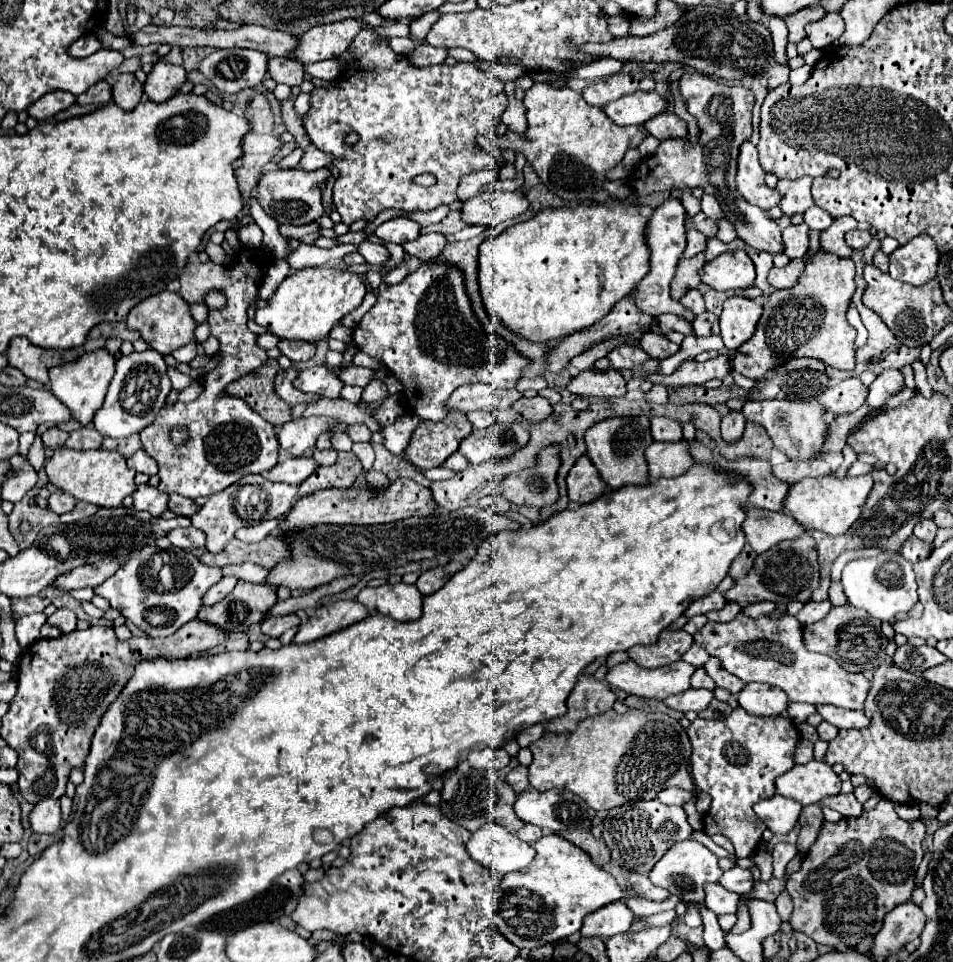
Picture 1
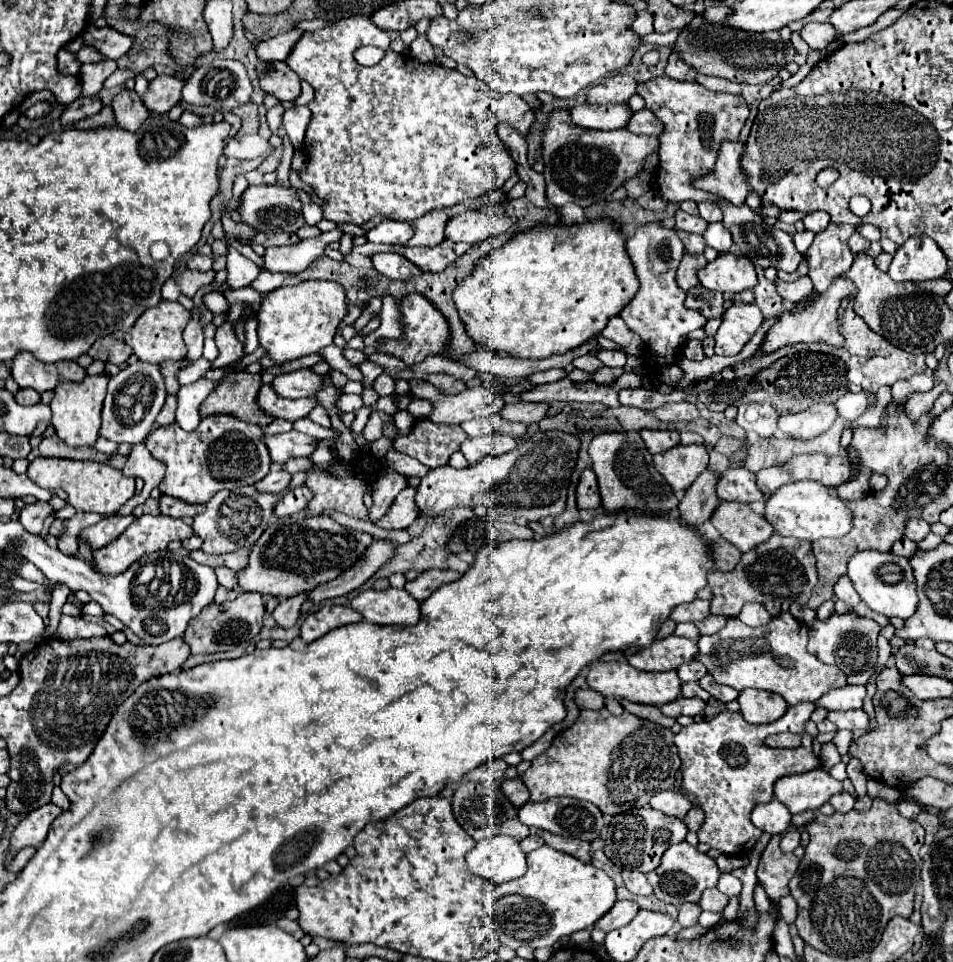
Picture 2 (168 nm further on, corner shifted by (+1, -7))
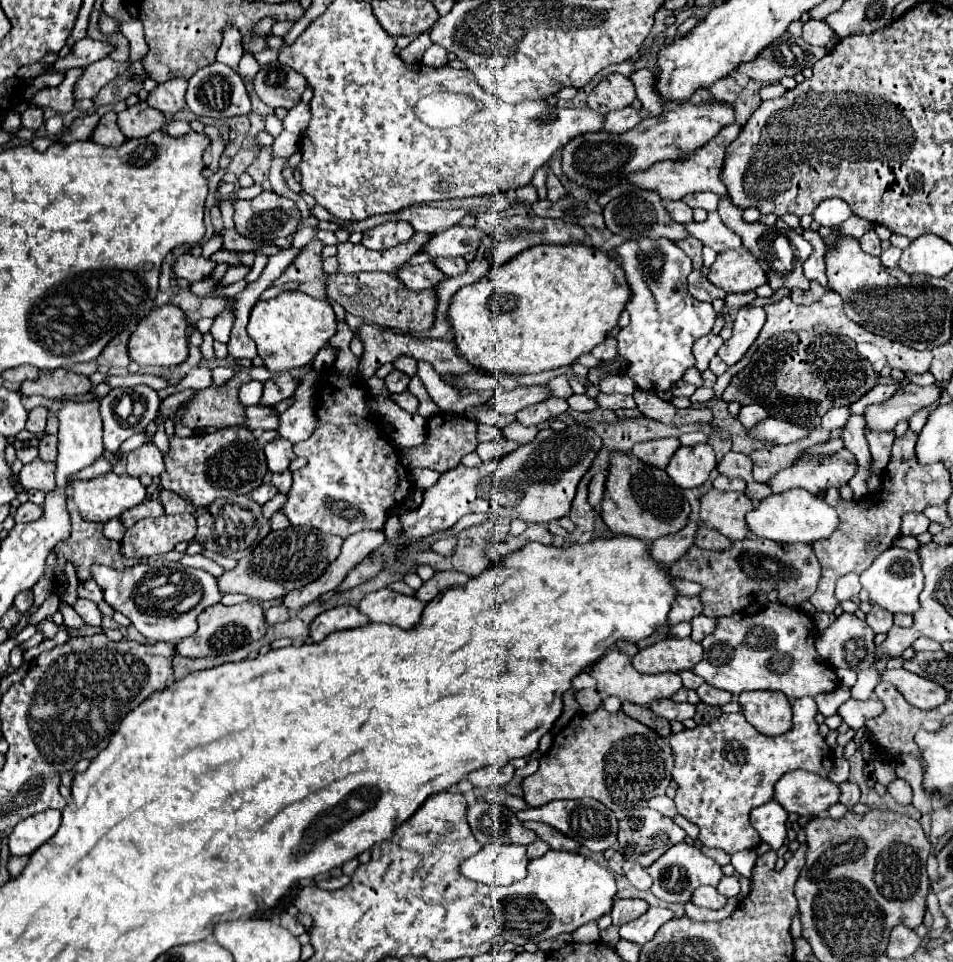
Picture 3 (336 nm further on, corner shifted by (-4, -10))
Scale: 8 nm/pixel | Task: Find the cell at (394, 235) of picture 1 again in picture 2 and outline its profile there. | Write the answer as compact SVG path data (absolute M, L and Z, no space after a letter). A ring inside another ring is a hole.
M384 221L376 225L372 231L368 231L366 239L372 243L396 243L396 245L406 245L410 237L414 235L410 223L404 221Z

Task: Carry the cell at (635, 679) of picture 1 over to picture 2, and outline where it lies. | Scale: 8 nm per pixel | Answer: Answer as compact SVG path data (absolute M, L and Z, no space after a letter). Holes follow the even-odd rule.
M614 661L614 663L594 663L590 667L590 673L588 673L588 685L590 689L602 693L604 697L622 697L622 699L628 699L632 703L648 703L648 705L664 705L664 703L670 703L674 699L680 697L682 693L682 681L678 677L676 671L666 671L666 673L646 673L646 671L638 671L634 669L632 665L628 665L626 661Z

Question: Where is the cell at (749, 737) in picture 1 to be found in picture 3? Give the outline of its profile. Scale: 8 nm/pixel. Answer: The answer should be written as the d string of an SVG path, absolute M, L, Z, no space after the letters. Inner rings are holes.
M803 696L803 698L793 700L793 728L775 738L759 734L745 720L745 716L741 712L721 714L717 720L713 720L705 726L695 726L693 730L685 728L683 732L669 736L671 754L675 760L671 776L679 786L677 794L675 794L675 804L677 804L677 810L681 816L685 816L687 820L691 820L693 824L699 826L699 830L701 830L699 840L703 842L703 846L721 848L727 854L757 848L761 838L755 832L755 828L751 828L751 824L749 824L749 812L755 806L767 804L773 798L775 782L791 770L807 770L807 772L813 772L819 776L829 774L829 770L835 764L835 758L833 758L833 750L827 746L825 738L819 734L815 714L817 714L815 700L809 696Z

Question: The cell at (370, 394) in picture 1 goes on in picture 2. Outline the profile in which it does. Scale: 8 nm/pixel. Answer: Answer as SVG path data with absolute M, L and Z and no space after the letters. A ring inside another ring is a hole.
M382 373L376 381L374 381L374 391L378 393L378 397L388 397L388 395L392 395L394 393L394 379L390 377L390 375L386 375L386 373Z

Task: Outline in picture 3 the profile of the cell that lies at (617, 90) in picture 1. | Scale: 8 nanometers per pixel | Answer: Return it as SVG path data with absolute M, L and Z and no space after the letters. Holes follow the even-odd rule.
M607 74L589 92L587 108L605 116L605 112L621 110L635 100L635 86L623 74Z

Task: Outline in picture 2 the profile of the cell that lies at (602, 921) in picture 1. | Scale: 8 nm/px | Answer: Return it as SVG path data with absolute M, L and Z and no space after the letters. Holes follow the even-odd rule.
M616 901L614 907L602 917L596 921L594 929L602 929L602 931L614 931L614 929L620 929L624 925L628 925L638 913L638 905L634 901Z

